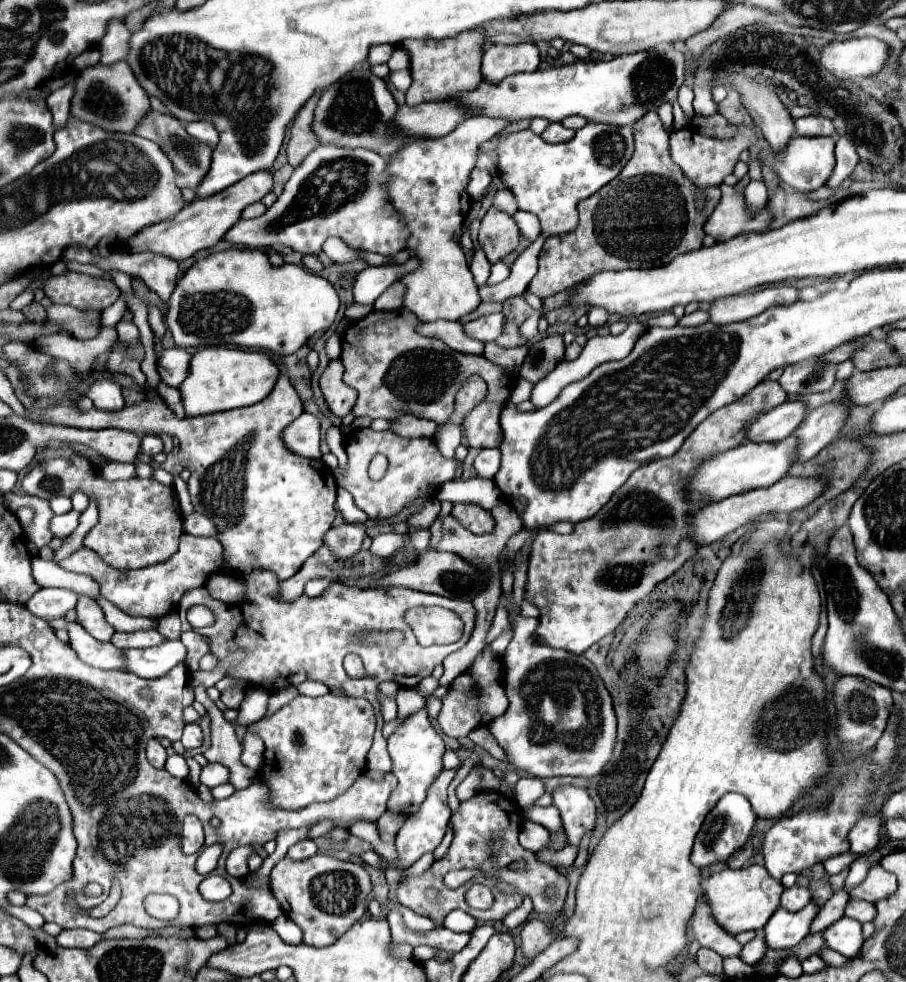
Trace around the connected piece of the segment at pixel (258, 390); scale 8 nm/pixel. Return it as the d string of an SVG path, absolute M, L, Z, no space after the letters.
M209 346L193 354L187 380L179 386L187 416L203 416L233 408L243 408L263 400L279 378L277 364L265 352Z

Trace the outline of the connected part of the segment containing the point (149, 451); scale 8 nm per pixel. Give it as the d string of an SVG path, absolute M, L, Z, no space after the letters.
M153 434L143 436L143 444L141 444L141 448L143 448L143 452L145 452L147 456L159 454L159 452L163 452L163 440L161 440L159 436L153 436Z

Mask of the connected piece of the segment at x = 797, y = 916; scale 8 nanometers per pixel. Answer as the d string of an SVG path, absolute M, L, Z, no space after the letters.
M809 902L799 912L787 912L783 908L775 910L775 914L769 918L769 922L763 928L765 944L769 950L787 950L797 946L807 934L809 926L817 914L817 906Z

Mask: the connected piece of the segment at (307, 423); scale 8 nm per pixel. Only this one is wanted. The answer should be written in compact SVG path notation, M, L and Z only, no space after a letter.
M303 412L289 428L283 432L285 444L291 452L305 458L319 458L319 420L317 416Z

